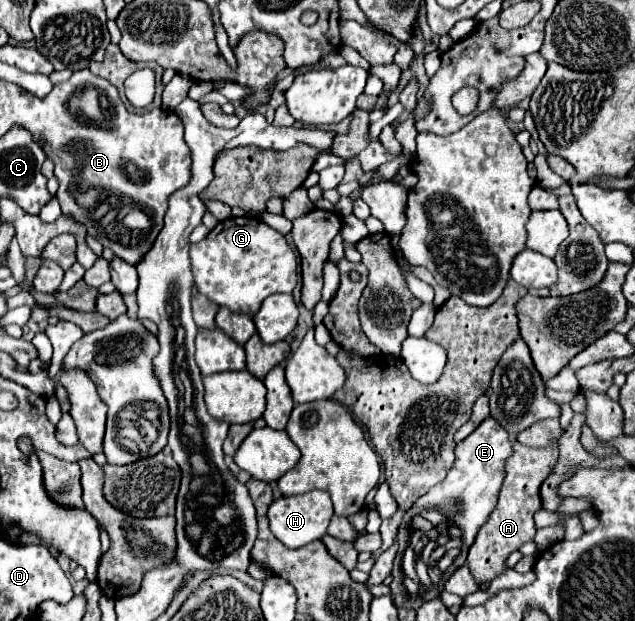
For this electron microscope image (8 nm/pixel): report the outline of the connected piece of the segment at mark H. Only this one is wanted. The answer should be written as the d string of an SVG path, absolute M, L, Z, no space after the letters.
M313 490L299 496L289 496L289 498L279 498L269 506L271 532L275 534L279 542L283 542L290 549L303 548L305 544L319 540L327 532L331 516L333 516L333 504L329 500L329 494L321 490Z

